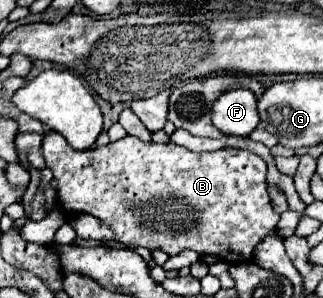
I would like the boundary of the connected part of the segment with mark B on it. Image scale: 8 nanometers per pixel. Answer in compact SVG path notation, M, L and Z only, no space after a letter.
M45 132L43 156L47 168L51 168L59 182L57 200L67 212L93 214L103 220L115 232L115 240L135 248L145 246L149 250L165 250L169 256L181 250L195 250L197 254L215 254L229 264L247 262L253 256L255 246L275 232L279 214L273 210L265 186L267 164L249 150L221 148L215 152L191 152L173 142L145 144L135 136L125 136L107 146L91 150L73 150L59 132Z

